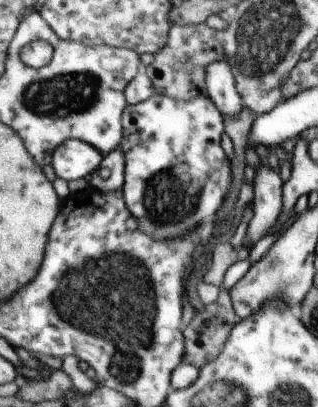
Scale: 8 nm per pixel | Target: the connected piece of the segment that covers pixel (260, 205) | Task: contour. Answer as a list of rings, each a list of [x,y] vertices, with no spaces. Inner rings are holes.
[[[265,160],[255,168],[253,186],[253,216],[247,225],[245,236],[254,243],[269,232],[281,209],[281,186],[279,174]]]

